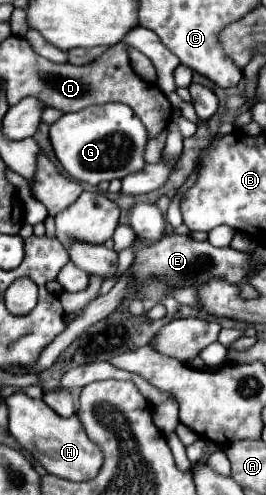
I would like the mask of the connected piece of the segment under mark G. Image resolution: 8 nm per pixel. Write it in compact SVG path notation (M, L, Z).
M123 103L91 105L77 113L67 113L51 125L49 137L65 173L91 185L123 179L143 169L145 145L149 139L145 125L139 121L135 111Z

